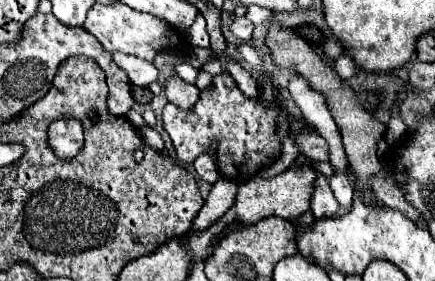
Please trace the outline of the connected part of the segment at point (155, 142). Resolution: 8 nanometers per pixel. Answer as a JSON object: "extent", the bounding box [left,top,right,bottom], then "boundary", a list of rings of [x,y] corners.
{"extent":[140,126,164,150],"boundary":[[[144,126],[144,128],[140,128],[140,134],[144,136],[144,142],[146,142],[148,146],[158,148],[158,150],[162,150],[162,148],[164,148],[164,140],[162,140],[162,136],[160,136],[154,128]]]}

